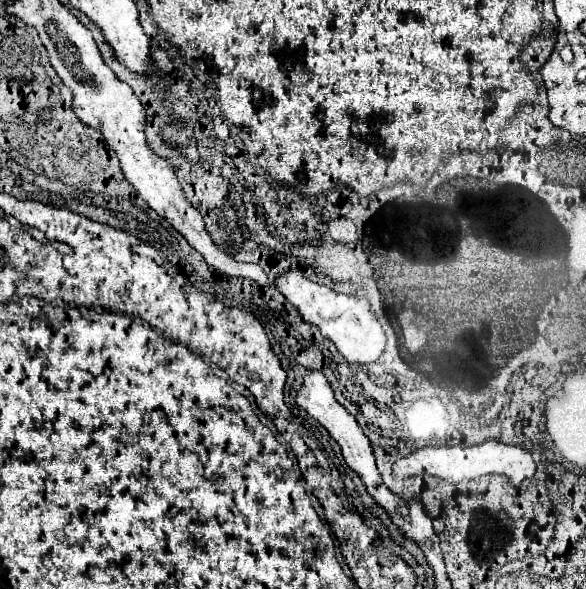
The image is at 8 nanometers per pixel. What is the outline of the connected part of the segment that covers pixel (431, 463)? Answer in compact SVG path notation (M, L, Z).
M500 440L494 442L484 442L478 446L444 446L444 448L426 448L426 460L424 462L424 472L434 474L438 478L450 480L450 482L460 482L460 480L470 480L474 476L484 476L484 474L504 474L510 478L514 486L520 486L524 480L532 478L536 474L536 462L532 454L514 444L504 444Z

